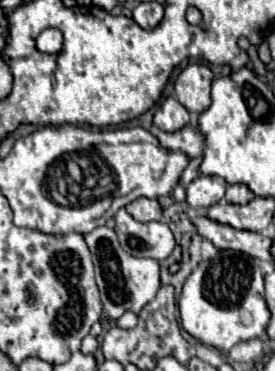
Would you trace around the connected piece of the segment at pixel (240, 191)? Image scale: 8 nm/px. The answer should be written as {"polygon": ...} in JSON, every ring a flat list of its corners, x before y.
{"polygon":[[229,185,227,187,227,193,225,193,225,199,229,203,239,203,239,205,245,205,253,199,253,191,247,187,247,185]]}

